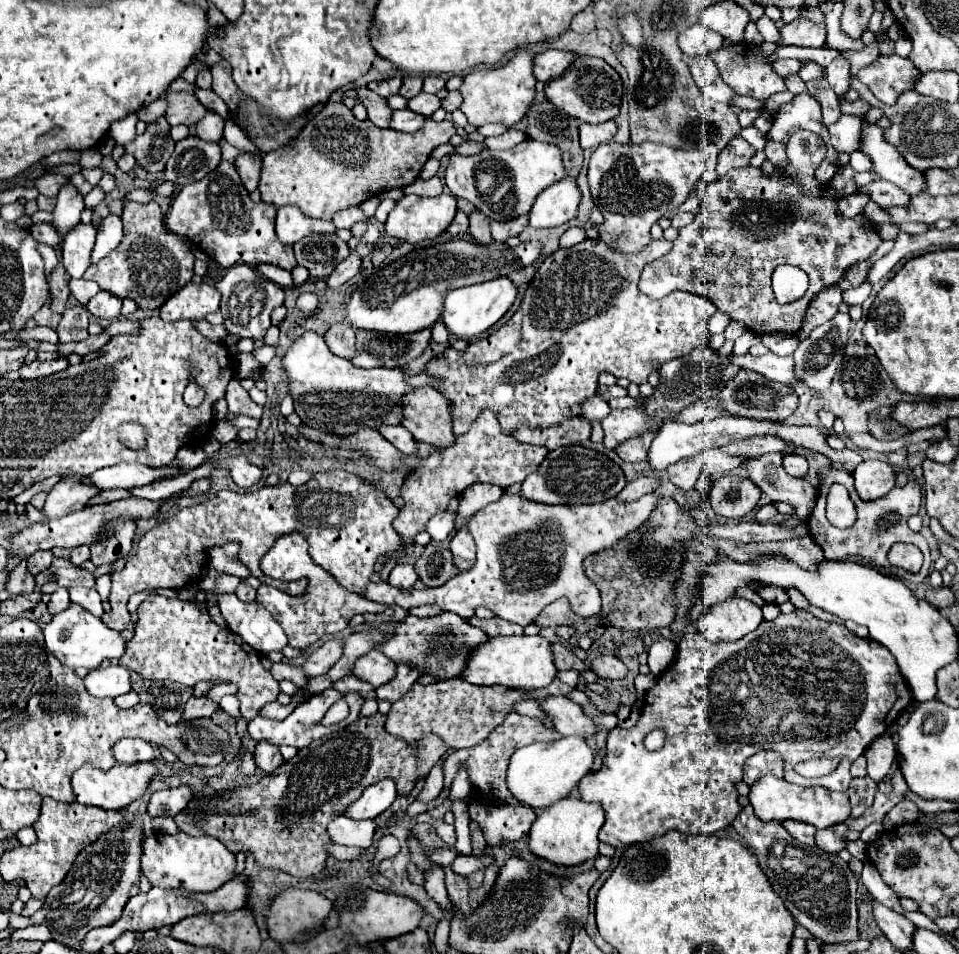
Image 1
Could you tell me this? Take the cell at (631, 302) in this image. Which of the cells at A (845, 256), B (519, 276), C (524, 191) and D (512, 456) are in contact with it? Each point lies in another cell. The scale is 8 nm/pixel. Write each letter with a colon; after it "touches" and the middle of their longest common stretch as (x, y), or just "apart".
A: touches (673, 291)
B: touches (533, 274)
C: apart
D: touches (500, 425)

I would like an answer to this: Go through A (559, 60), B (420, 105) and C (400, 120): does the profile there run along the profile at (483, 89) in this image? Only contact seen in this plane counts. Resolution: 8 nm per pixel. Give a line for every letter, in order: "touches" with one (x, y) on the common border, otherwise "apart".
A: touches (533, 67)
B: apart
C: apart

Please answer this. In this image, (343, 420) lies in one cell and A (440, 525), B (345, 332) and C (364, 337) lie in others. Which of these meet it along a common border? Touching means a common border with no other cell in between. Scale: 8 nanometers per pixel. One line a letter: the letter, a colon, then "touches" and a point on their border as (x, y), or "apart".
A: apart
B: touches (332, 350)
C: touches (372, 367)

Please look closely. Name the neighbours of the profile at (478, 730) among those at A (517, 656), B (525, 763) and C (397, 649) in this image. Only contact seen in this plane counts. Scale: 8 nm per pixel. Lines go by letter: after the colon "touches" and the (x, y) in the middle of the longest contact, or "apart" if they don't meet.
A: touches (491, 685)
B: apart
C: touches (449, 679)

